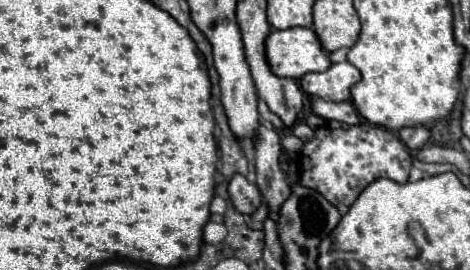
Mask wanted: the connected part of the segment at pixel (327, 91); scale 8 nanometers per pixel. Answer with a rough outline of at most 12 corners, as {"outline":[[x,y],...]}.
{"outline":[[349,62],[299,80],[309,96],[343,102],[361,80]]}

